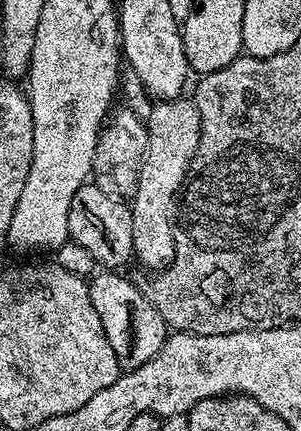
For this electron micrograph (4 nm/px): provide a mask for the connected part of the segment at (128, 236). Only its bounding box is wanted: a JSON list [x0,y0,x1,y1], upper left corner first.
[68,184,133,268]

